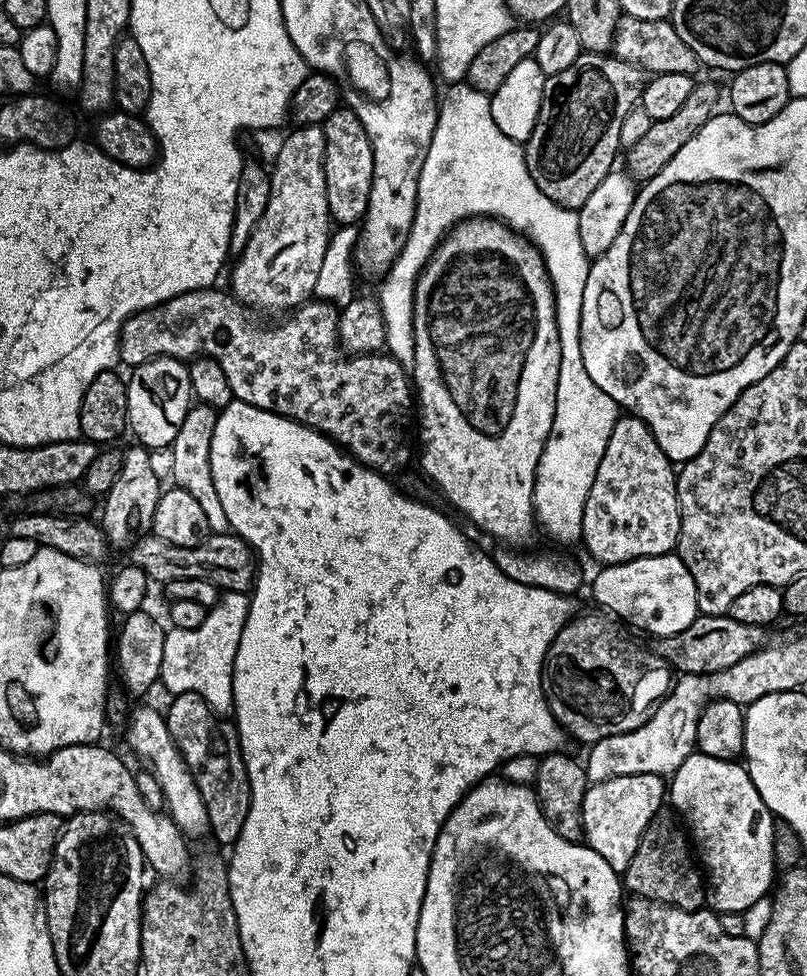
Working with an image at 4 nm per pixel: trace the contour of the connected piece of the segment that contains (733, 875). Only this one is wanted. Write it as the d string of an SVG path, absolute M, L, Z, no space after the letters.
M693 750L686 762L682 762L682 766L678 766L678 770L671 773L670 804L682 817L690 833L691 843L698 853L699 863L706 873L706 900L711 911L717 914L743 914L747 908L754 906L754 902L765 899L773 891L774 877L778 872L774 862L774 817L766 802L762 802L762 794L758 794L743 763L710 758L702 751Z

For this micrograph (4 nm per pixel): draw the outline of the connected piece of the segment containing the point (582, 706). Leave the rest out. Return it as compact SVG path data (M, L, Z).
M577 615L564 625L548 645L540 677L560 727L569 737L577 736L584 746L634 730L674 683L673 669L655 650L635 644L611 624L607 615L599 615Z

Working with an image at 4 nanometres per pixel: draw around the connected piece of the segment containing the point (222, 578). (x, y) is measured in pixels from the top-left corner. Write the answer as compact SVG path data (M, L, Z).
M233 532L211 533L198 546L182 547L146 534L136 541L130 552L131 563L147 574L149 581L163 584L172 580L206 580L221 591L247 592L255 584L256 559L252 549Z

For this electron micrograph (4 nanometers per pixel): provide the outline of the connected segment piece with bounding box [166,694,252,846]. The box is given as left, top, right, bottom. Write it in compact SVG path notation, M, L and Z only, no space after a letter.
M198 694L172 696L172 705L166 708L168 729L206 802L208 830L211 839L231 846L238 834L242 834L242 825L250 810L250 778L244 765L244 755L240 752L240 738L236 735L235 723L221 718Z

